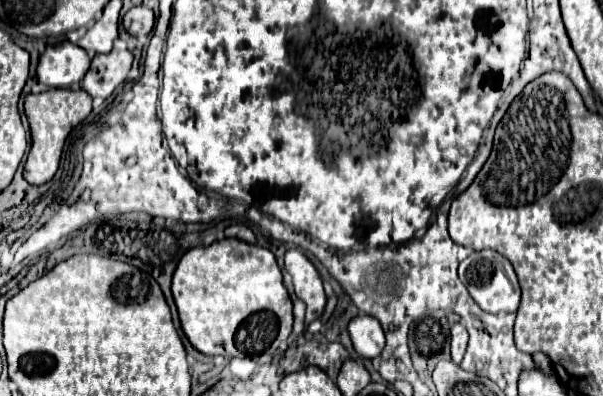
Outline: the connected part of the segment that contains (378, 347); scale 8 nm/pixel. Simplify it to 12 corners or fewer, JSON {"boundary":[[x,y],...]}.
{"boundary":[[372,316],[348,326],[354,350],[374,360],[384,350],[384,330]]}

